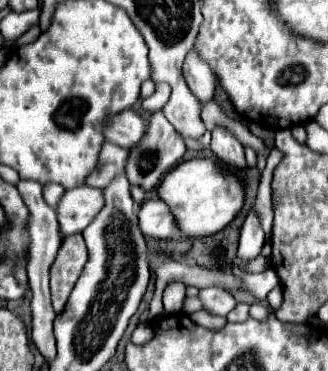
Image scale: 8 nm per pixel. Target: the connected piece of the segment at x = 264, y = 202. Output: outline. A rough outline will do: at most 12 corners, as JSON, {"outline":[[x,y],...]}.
{"outline":[[274,148],[261,174],[255,202],[266,238],[272,235],[271,182],[282,154]]}

